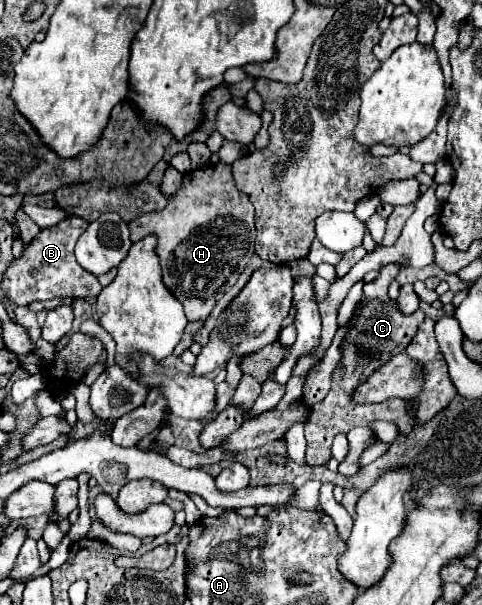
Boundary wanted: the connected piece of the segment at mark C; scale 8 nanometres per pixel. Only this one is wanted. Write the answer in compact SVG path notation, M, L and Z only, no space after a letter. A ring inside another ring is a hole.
M363 297L361 313L353 315L347 323L347 335L341 343L341 361L333 371L331 389L327 397L311 407L311 413L305 421L305 439L307 439L307 465L323 465L331 457L331 443L335 435L349 433L353 427L369 427L373 421L391 421L399 427L399 435L409 435L415 427L415 409L403 399L387 399L383 403L355 403L355 389L365 383L379 367L383 367L395 353L405 351L405 347L415 337L419 325L425 321L425 313L417 309L411 315L405 315L399 305L391 299L369 299Z

